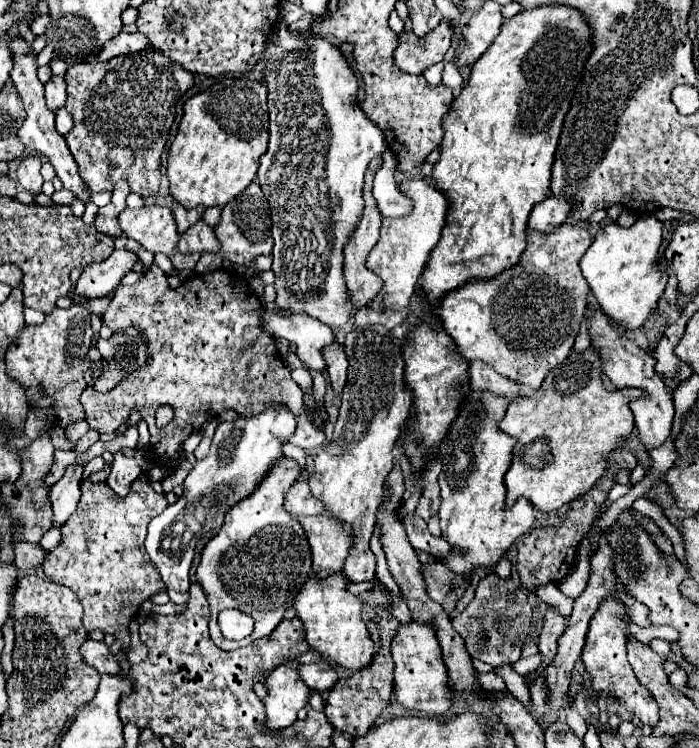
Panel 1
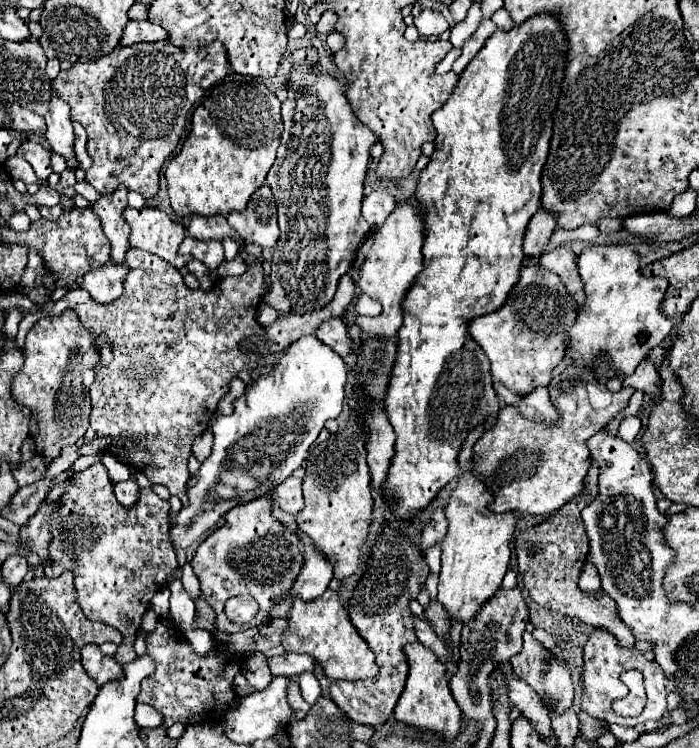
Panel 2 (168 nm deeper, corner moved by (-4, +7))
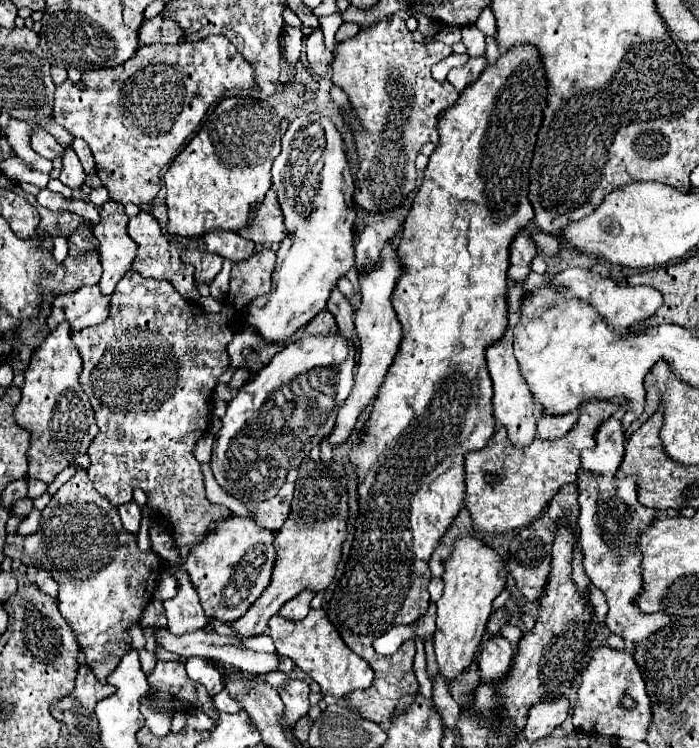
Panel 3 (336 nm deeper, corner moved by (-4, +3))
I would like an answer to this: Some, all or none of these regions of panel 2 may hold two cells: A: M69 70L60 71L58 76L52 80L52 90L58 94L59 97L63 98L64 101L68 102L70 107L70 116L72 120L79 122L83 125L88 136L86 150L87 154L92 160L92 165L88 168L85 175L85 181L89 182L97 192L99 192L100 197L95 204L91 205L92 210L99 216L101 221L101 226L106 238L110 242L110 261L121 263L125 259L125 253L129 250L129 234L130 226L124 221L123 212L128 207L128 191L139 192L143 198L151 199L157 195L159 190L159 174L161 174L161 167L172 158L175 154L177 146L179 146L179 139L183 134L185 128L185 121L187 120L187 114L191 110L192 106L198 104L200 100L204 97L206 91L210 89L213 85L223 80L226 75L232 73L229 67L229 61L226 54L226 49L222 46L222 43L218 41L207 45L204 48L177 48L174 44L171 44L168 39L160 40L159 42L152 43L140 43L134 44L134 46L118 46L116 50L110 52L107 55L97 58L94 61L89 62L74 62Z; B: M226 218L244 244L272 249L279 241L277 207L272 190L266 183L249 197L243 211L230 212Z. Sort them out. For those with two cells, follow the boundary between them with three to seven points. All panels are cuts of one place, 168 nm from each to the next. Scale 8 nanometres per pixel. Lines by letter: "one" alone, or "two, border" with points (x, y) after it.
A: two, border (128, 190), (123, 184), (120, 184), (110, 193), (100, 195)
B: one

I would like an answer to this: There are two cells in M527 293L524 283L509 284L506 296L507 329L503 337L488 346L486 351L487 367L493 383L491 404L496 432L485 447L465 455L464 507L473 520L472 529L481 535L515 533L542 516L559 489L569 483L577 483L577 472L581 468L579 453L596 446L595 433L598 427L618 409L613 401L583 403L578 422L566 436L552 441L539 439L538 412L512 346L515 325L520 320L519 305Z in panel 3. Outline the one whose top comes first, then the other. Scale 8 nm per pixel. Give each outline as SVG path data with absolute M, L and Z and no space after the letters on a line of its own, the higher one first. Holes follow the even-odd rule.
M511 283L506 296L507 301L507 329L498 342L488 346L486 351L486 362L493 383L493 397L491 398L492 416L497 426L507 431L507 439L511 445L518 449L525 449L538 437L537 416L535 404L532 403L532 396L529 387L521 375L519 363L513 353L512 339L515 325L520 320L519 305L521 300L529 293L524 289L524 283Z
M593 400L583 403L580 407L578 422L566 436L563 436L560 440L552 441L537 437L532 444L523 450L512 446L509 439L507 439L507 431L503 427L497 426L496 432L493 433L485 447L465 455L464 485L466 495L464 507L470 513L471 520L473 520L472 529L478 533L480 532L481 535L515 533L542 516L544 509L550 504L555 494L558 494L559 489L569 483L577 483L577 472L581 468L579 453L583 449L596 446L595 433L597 433L598 427L607 418L613 416L617 409L618 405L614 405L613 401Z

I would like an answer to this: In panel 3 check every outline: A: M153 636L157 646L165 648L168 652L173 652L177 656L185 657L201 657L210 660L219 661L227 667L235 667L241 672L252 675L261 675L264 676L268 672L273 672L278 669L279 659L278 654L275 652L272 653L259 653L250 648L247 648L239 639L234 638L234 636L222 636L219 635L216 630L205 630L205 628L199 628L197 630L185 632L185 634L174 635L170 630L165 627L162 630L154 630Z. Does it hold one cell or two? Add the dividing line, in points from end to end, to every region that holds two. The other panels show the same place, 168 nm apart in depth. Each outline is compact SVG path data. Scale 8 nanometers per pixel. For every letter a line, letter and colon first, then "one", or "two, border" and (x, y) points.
A: one

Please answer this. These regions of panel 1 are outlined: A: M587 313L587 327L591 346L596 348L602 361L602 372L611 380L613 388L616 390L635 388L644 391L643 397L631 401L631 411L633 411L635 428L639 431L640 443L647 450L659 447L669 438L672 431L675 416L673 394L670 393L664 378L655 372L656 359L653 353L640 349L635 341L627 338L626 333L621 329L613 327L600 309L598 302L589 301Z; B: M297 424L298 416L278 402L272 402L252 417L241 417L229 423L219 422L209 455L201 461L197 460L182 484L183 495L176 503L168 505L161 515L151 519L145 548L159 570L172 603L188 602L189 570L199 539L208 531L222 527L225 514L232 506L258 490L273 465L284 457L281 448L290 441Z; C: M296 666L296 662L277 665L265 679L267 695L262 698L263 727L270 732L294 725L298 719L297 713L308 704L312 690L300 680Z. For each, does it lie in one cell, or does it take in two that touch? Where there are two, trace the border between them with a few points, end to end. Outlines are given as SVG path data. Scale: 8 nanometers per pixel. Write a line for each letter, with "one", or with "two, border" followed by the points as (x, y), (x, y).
A: one
B: one
C: one

